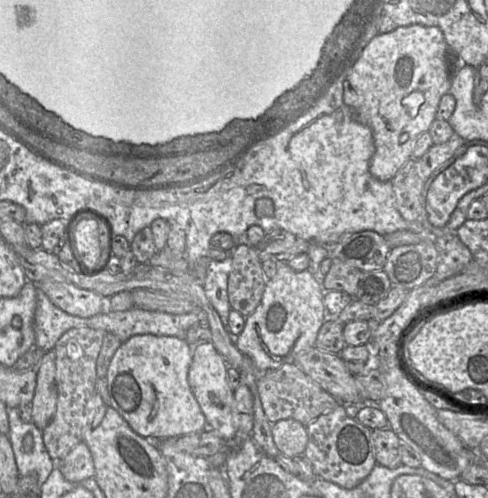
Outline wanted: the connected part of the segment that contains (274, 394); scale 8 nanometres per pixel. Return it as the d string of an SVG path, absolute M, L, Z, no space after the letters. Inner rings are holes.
M286 363L277 369L262 372L257 379L257 390L264 413L270 423L283 419L295 419L304 426L308 426L320 415L342 404L294 363Z

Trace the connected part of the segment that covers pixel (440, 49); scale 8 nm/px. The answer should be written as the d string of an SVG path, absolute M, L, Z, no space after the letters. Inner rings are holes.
M412 24L375 36L363 50L344 83L343 101L351 108L354 119L368 126L373 134L375 152L369 171L380 181L391 181L398 170L413 156L418 137L429 131L441 97L451 86L452 67L449 48L437 26Z

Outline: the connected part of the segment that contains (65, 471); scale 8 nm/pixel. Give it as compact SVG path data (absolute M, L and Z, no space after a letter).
M85 442L77 444L63 459L57 462L57 468L69 482L80 482L94 478L95 467L89 447Z

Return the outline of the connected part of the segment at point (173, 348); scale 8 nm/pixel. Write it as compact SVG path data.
M151 334L130 337L116 350L106 374L110 405L134 432L154 444L158 444L161 439L177 438L208 429L207 420L189 386L191 362L191 347L184 339Z

